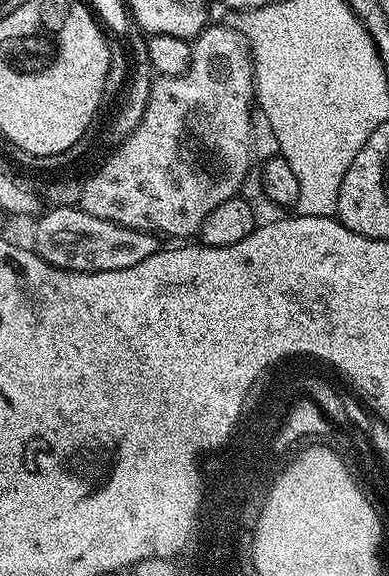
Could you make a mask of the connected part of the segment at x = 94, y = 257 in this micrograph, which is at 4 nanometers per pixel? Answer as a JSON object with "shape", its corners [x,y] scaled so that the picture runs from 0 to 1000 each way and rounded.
{"shape":[[[144,358],[95,382],[90,438],[131,462],[159,469],[219,470],[231,476],[301,465],[342,465],[414,432],[414,413],[380,399],[334,399],[311,389],[229,375],[201,358]]]}

